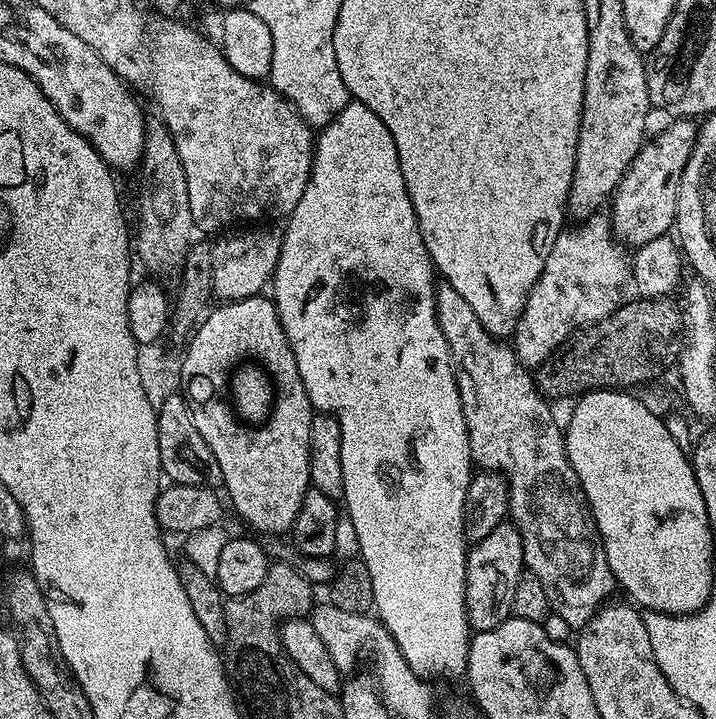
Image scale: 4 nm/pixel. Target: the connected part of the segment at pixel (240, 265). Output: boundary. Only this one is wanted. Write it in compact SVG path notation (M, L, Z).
M256 228L253 232L240 232L237 236L228 236L225 240L215 241L214 255L216 269L212 271L212 290L221 301L245 300L259 296L269 287L274 270L278 266L278 254L282 254L283 231L277 228Z

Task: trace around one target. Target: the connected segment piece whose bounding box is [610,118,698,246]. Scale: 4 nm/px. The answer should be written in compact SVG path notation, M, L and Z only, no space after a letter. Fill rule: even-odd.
M676 118L671 123L653 144L651 141L641 148L610 201L612 233L625 246L639 246L660 236L667 236L676 223L678 190L696 145L698 128L688 118Z

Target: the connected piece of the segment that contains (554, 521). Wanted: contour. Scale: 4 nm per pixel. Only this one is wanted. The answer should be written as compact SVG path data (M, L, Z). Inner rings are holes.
M446 282L441 283L436 290L436 317L442 326L442 334L446 334L446 342L450 346L453 361L458 369L460 397L466 414L466 430L470 434L472 459L481 469L498 472L507 478L508 489L510 490L508 516L512 525L518 530L518 534L522 534L522 554L524 555L525 569L532 572L534 578L538 578L538 582L542 582L542 586L546 590L546 598L552 607L552 612L561 616L573 630L579 630L584 627L586 622L590 622L590 618L599 608L604 607L605 604L613 599L612 591L617 591L618 585L614 574L610 570L610 562L606 562L604 543L600 541L600 531L596 529L596 521L593 520L592 511L588 509L588 502L584 499L584 492L578 482L578 474L574 474L574 466L570 466L570 458L564 449L564 434L561 421L559 424L552 417L551 406L553 405L541 396L539 389L536 388L533 373L521 364L520 359L516 357L515 351L503 339L490 335L486 330L486 326L482 326L482 322L478 320L478 314L474 314L474 310L470 310L469 304L466 303L466 298L462 298L462 294L458 294L458 290L454 290Z

